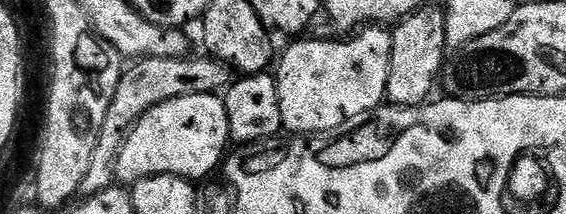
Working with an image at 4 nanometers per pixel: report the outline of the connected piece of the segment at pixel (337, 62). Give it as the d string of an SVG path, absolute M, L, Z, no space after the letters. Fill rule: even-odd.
M364 27L347 39L332 39L336 41L300 40L304 39L293 40L296 42L285 51L280 66L278 61L274 69L278 87L278 107L282 107L282 123L284 129L290 131L289 134L307 135L344 129L349 123L371 114L373 109L380 108L388 92L390 75L392 34L387 28Z

